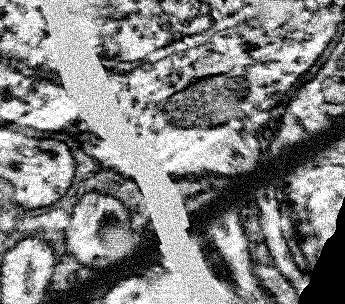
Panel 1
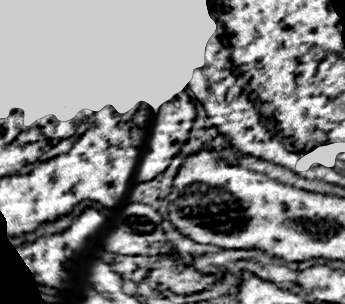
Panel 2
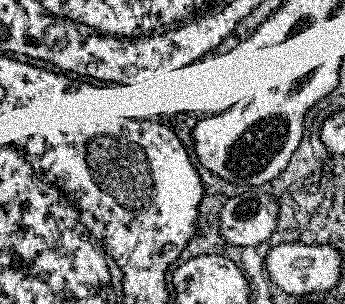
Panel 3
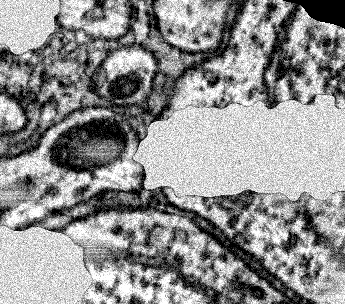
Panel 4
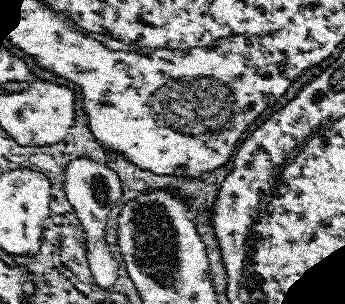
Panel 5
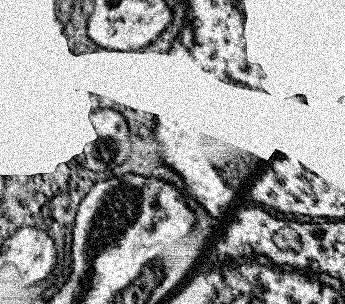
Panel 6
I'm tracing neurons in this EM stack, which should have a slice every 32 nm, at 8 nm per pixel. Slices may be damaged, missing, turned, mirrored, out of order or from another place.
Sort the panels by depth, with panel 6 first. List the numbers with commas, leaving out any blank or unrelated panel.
6, 1, 3, 4, 2, 5

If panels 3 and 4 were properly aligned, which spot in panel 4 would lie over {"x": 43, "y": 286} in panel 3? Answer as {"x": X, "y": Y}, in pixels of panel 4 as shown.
{"x": 343, "y": 91}

